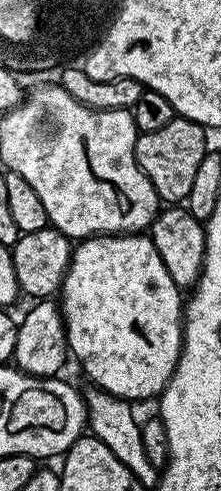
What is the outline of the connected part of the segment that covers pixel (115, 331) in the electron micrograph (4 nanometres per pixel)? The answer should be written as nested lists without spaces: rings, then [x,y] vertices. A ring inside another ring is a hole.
[[[137,233],[127,235],[90,235],[88,239],[82,239],[73,248],[73,256],[69,262],[69,268],[65,279],[61,282],[59,292],[59,306],[61,316],[65,319],[65,342],[68,350],[81,362],[85,375],[90,379],[94,388],[101,388],[117,398],[128,401],[135,399],[156,400],[161,392],[165,390],[167,381],[171,379],[175,371],[175,365],[181,356],[181,333],[183,330],[183,291],[171,281],[171,273],[167,273],[167,265],[163,265],[163,257],[155,250],[153,240],[148,234]]]

